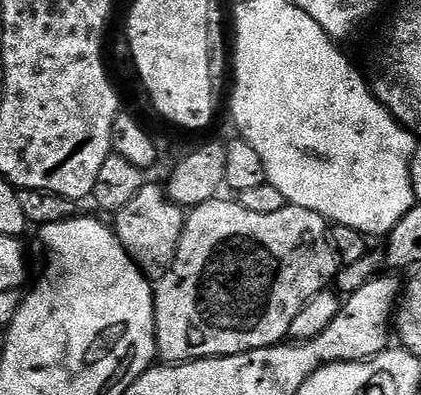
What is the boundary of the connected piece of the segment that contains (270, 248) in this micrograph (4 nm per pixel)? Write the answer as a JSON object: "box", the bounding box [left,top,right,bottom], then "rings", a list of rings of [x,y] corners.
{"box":[153,199,339,363],"rings":[[[218,199],[216,201],[208,201],[202,205],[197,205],[193,209],[188,210],[185,219],[185,230],[181,236],[181,242],[177,248],[177,253],[173,256],[173,265],[167,271],[167,275],[163,275],[160,281],[156,282],[155,292],[153,294],[153,306],[155,307],[155,331],[157,332],[157,355],[162,362],[165,363],[180,363],[183,361],[202,361],[208,357],[234,357],[240,353],[247,351],[255,351],[256,349],[266,349],[272,345],[280,345],[288,338],[289,328],[295,319],[295,315],[299,315],[299,311],[303,311],[303,307],[312,297],[319,295],[326,287],[336,278],[337,270],[339,268],[339,258],[331,244],[331,225],[330,222],[325,220],[323,215],[319,215],[315,211],[307,211],[307,207],[295,207],[294,205],[286,203],[283,211],[275,211],[272,215],[258,215],[255,211],[247,211],[240,203],[240,200],[233,199],[233,201],[224,201]]]}

